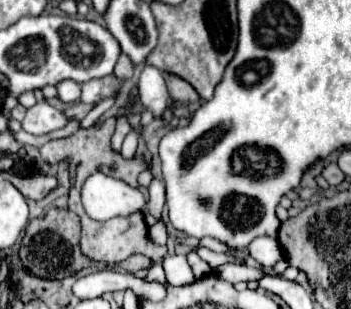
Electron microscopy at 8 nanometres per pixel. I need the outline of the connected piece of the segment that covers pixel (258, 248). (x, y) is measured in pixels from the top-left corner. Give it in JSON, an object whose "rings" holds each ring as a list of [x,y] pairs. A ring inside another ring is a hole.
{"rings":[[[257,237],[249,245],[249,255],[265,269],[273,269],[273,265],[281,259],[281,247],[271,237]]]}

